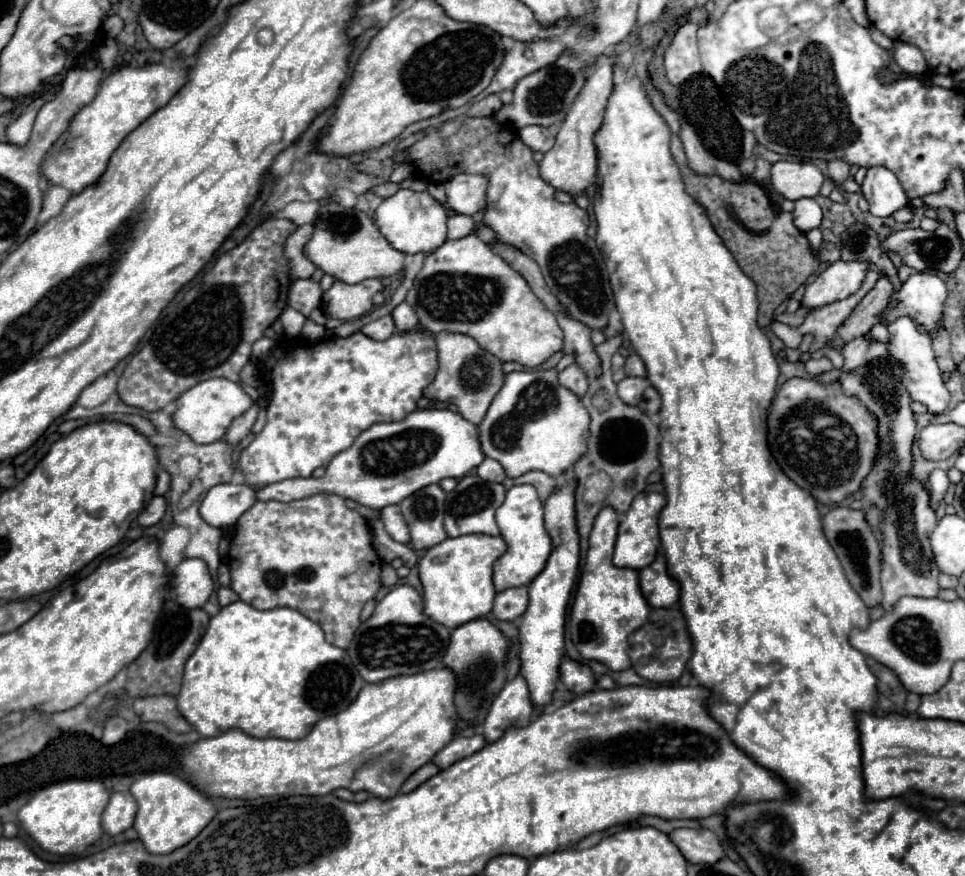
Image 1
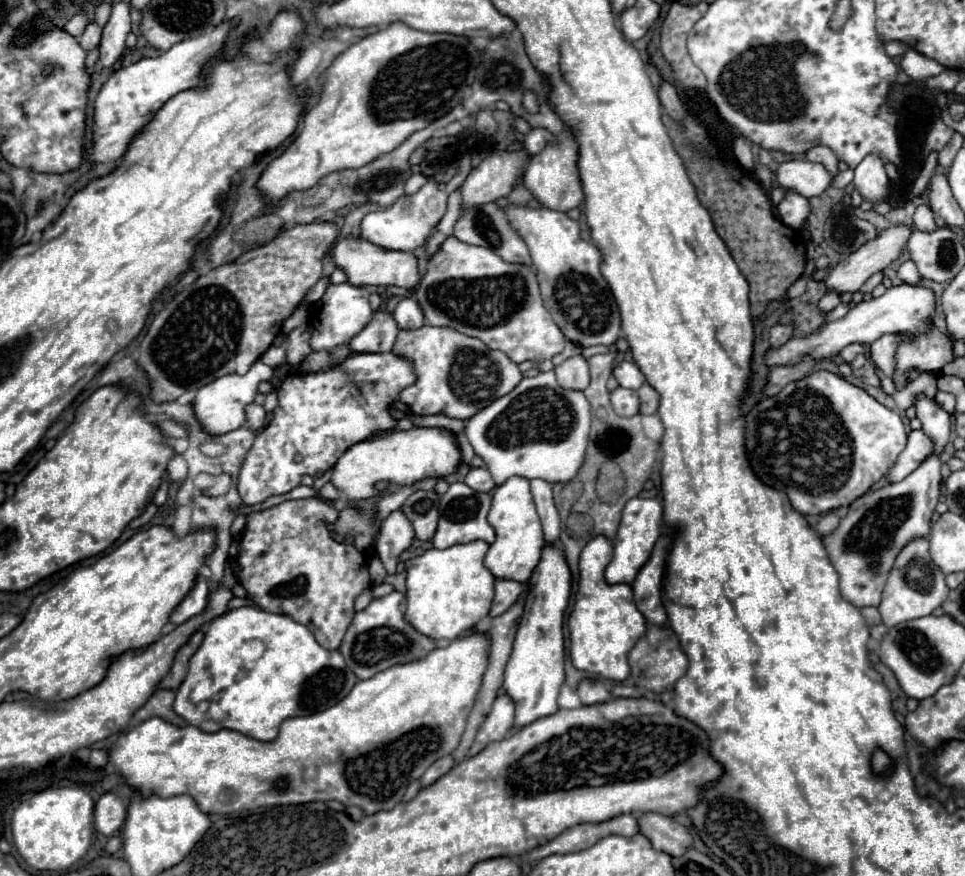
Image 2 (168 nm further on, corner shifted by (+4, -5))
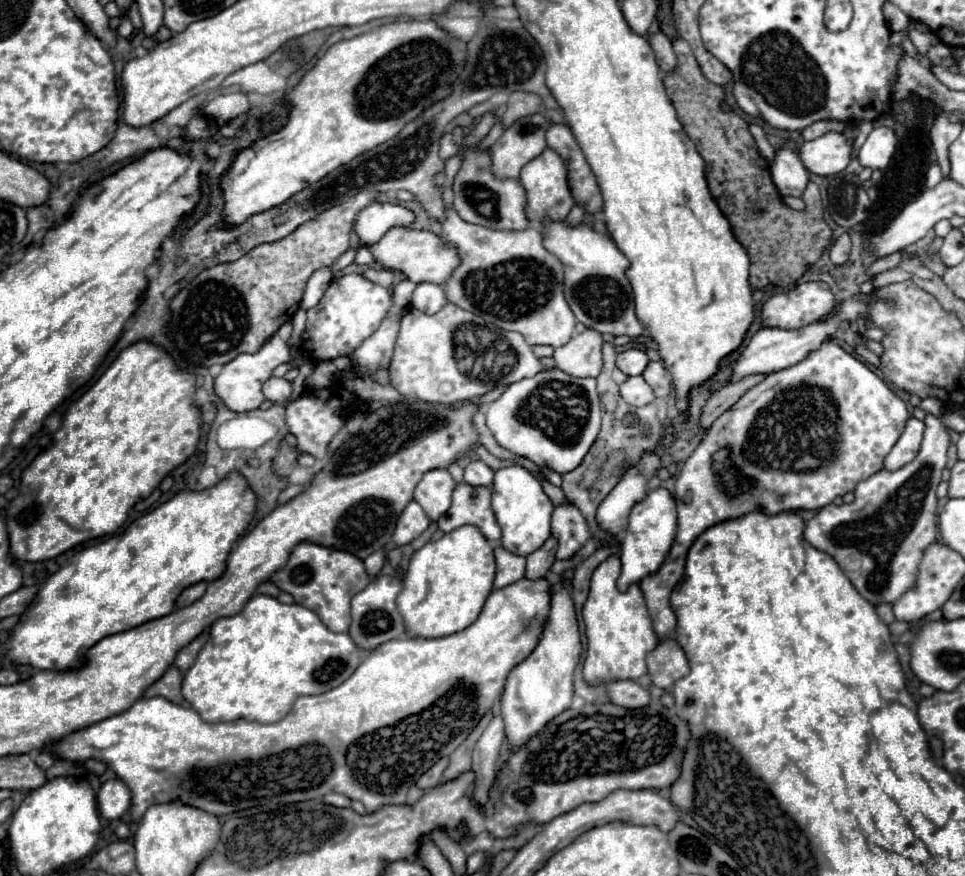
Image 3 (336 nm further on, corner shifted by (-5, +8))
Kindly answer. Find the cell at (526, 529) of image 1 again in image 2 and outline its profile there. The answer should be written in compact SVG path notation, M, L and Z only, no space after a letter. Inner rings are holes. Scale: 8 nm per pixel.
M511 477L511 481L499 485L493 493L493 503L487 521L495 529L497 539L485 555L485 567L493 573L495 579L511 579L511 581L527 583L541 559L541 549L545 545L543 529L541 529L539 515L535 511L529 481L523 477Z

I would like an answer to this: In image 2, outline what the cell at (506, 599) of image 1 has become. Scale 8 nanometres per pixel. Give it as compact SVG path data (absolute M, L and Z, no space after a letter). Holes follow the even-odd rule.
M495 581L495 599L493 599L493 607L489 611L491 617L499 617L503 615L511 605L515 605L515 601L521 597L525 585L517 583L517 581Z

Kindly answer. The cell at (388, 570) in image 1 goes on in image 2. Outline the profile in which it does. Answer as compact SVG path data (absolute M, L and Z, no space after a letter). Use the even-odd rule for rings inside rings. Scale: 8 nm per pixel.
M393 511L383 523L381 523L381 533L377 539L377 557L381 559L381 563L385 565L387 573L393 575L399 555L409 549L409 545L413 543L415 535L411 529L411 523L407 521L407 517L403 517L401 511Z

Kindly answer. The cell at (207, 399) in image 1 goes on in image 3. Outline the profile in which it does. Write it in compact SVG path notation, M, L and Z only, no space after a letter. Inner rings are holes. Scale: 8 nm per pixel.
M286 322L278 328L276 334L272 334L262 344L262 348L256 354L246 354L244 352L244 354L236 356L232 362L228 362L224 366L224 370L218 374L218 378L214 382L214 390L230 410L250 412L250 410L260 408L260 404L266 400L264 394L262 394L262 382L266 382L272 376L276 366L290 360L290 344L288 344L290 336L292 336L292 322Z

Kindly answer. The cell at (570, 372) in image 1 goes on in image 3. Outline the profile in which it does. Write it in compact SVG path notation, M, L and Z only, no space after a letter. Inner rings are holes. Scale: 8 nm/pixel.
M586 328L582 334L570 338L568 344L554 350L556 368L576 378L596 378L602 370L602 342L600 332Z

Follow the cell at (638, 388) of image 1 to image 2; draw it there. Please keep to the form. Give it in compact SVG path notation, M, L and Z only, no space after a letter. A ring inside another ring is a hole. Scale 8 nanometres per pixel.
M617 387L611 393L611 405L613 405L615 413L621 415L621 417L637 415L639 413L639 397L637 397L637 391L625 389L625 387Z

